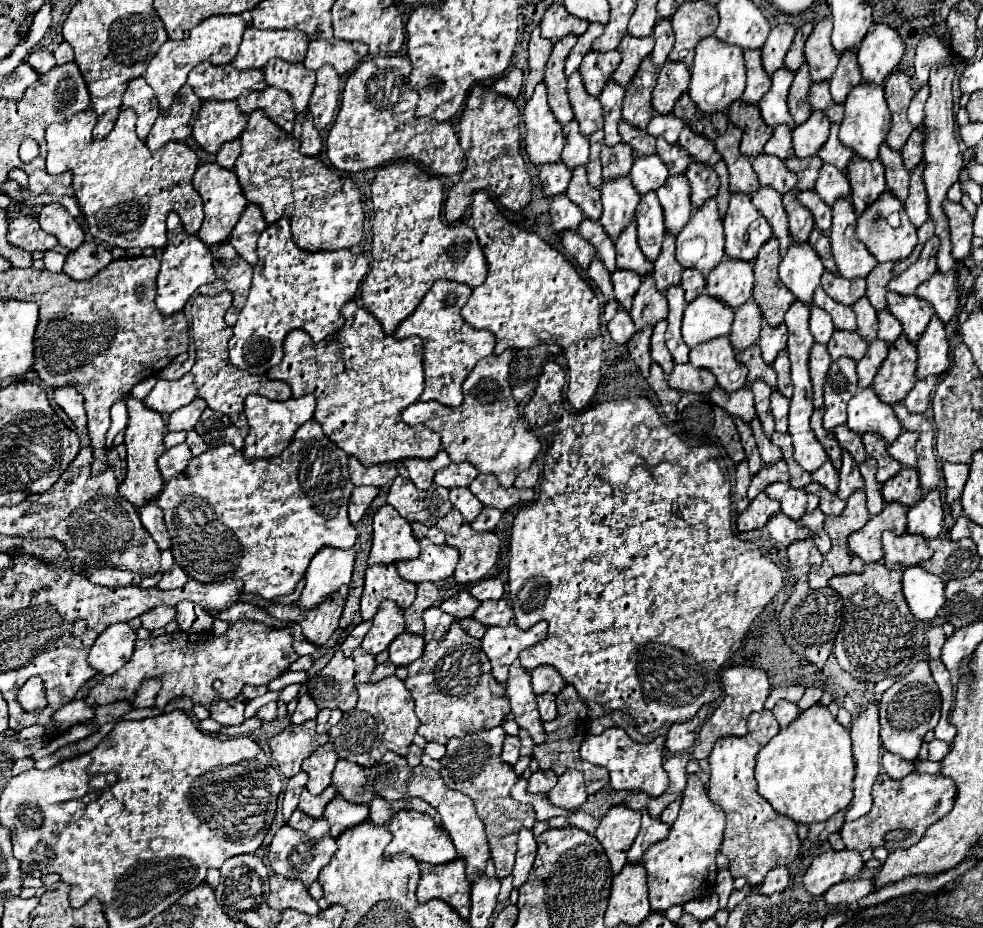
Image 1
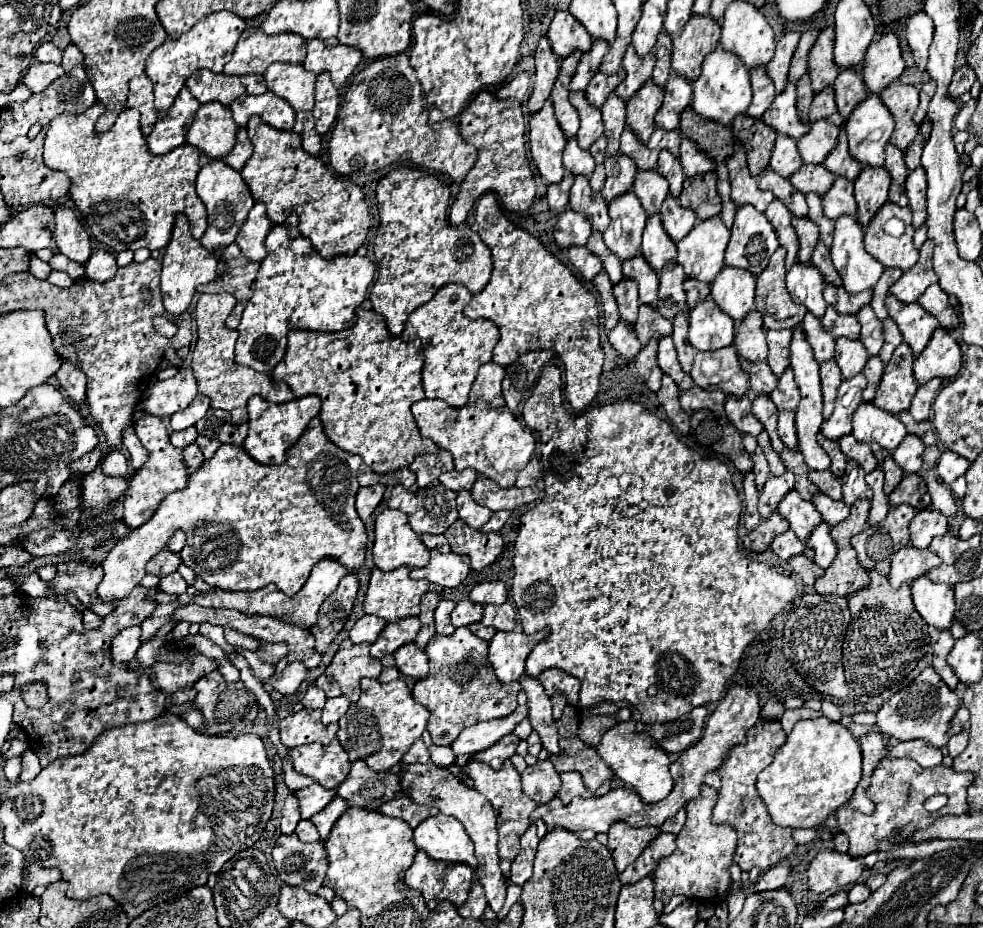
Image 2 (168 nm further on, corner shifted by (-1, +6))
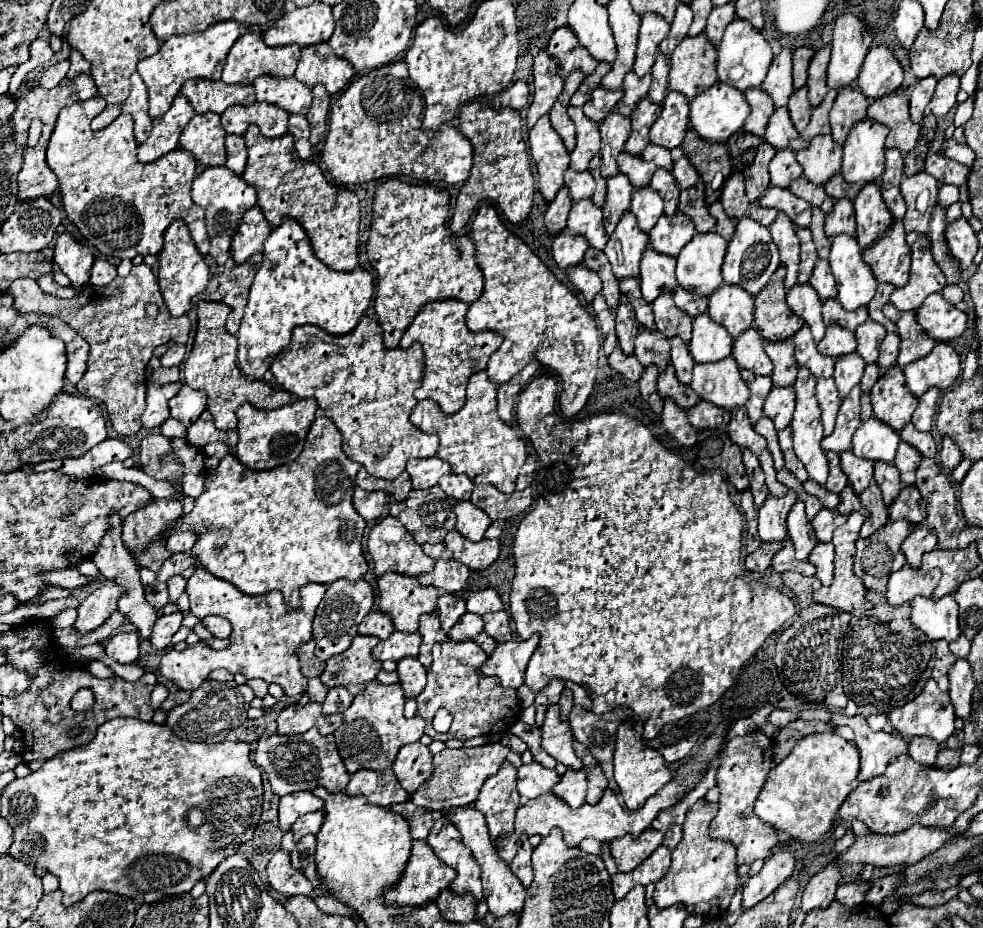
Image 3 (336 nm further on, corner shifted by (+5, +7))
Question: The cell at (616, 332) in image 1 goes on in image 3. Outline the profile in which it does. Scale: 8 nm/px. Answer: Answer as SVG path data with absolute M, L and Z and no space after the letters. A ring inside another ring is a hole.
M614 351L610 357L608 357L608 363L614 371L622 373L626 379L630 379L632 383L638 383L638 379L642 377L642 371L644 367L638 363L638 359L634 355L624 355L622 351Z

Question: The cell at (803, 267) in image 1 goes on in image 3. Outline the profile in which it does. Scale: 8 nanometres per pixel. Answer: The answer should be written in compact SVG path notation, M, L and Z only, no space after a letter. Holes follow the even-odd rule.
M794 285L786 295L788 307L792 313L798 313L798 317L810 327L814 341L822 341L826 325L822 321L822 303L818 299L818 293L810 285Z

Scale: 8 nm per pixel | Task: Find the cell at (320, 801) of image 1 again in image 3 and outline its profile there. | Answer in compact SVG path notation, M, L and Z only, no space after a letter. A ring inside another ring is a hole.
M300 791L300 793L290 793L290 795L280 797L280 805L278 805L280 829L288 831L300 815L320 811L322 807L324 807L324 801L312 795L310 791Z

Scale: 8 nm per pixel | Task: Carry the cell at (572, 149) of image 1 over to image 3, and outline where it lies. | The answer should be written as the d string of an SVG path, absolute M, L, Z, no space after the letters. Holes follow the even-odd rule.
M568 169L566 175L564 175L564 179L566 179L566 187L570 191L572 201L592 199L594 189L596 189L596 183L594 183L594 177L588 171L576 173L574 169Z

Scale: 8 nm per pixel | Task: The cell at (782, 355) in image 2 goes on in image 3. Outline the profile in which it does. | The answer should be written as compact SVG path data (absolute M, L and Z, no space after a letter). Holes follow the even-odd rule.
M776 341L776 343L766 343L766 355L774 363L774 373L772 373L772 383L774 387L790 387L794 385L796 377L796 365L794 365L794 341Z

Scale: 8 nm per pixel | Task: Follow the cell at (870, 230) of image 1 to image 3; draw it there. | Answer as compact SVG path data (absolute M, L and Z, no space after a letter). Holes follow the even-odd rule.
M896 219L886 237L862 251L862 259L872 269L876 281L904 287L910 275L910 247L902 221Z

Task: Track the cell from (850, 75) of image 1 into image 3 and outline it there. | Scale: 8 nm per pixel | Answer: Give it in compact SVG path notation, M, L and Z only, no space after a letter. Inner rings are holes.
M854 87L840 89L834 101L834 107L830 111L832 139L844 145L852 125L856 125L856 121L866 119L866 109L868 109L868 99L862 95L862 91Z

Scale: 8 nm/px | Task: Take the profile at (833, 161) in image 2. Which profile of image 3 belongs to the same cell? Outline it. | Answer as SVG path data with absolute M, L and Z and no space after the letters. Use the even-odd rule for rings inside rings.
M836 175L836 177L832 177L832 179L826 183L826 187L824 187L824 189L826 189L826 193L828 193L832 199L846 197L846 199L854 201L862 187L860 187L860 185L848 185L846 181L842 181L842 177L840 177L840 175Z

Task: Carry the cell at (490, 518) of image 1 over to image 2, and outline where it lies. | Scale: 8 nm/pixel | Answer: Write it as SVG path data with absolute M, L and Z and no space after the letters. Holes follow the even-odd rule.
M508 510L494 512L494 514L492 514L492 518L490 518L490 520L488 520L480 530L482 530L482 532L498 532L498 530L506 524L508 516L510 516L510 512L508 512Z

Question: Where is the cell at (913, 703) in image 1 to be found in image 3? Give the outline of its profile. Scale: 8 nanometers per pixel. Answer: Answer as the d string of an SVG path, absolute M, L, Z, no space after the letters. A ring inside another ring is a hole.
M930 679L914 701L906 703L900 709L890 711L890 725L894 731L904 737L932 737L938 743L944 743L954 733L954 709L950 705L948 693L940 691L936 681Z

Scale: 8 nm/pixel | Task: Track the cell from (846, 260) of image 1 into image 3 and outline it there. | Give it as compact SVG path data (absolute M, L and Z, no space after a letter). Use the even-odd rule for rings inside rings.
M838 235L832 241L832 251L830 251L830 267L832 273L836 277L836 285L838 285L838 301L846 311L856 311L858 307L866 307L874 293L876 293L876 285L878 281L874 281L874 275L870 273L870 267L862 261L862 249L858 247L858 241L850 235Z

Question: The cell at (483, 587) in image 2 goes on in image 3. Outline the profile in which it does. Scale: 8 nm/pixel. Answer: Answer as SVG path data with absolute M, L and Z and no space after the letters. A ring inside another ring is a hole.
M480 589L480 591L470 593L466 605L468 605L468 611L476 613L476 615L494 613L494 611L504 609L504 605L502 605L502 601L494 589Z

